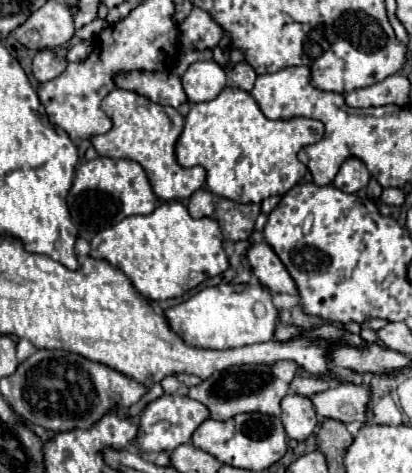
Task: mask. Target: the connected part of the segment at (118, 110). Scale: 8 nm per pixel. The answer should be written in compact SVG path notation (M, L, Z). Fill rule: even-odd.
M113 89L103 99L101 105L107 117L113 121L113 129L105 135L97 135L91 139L99 155L105 155L111 159L137 161L145 169L155 195L161 197L163 201L187 199L205 185L207 171L203 167L185 169L175 159L175 145L181 137L183 123L185 123L185 119L177 109L157 105L147 97L141 97L137 93L123 91L123 89Z

